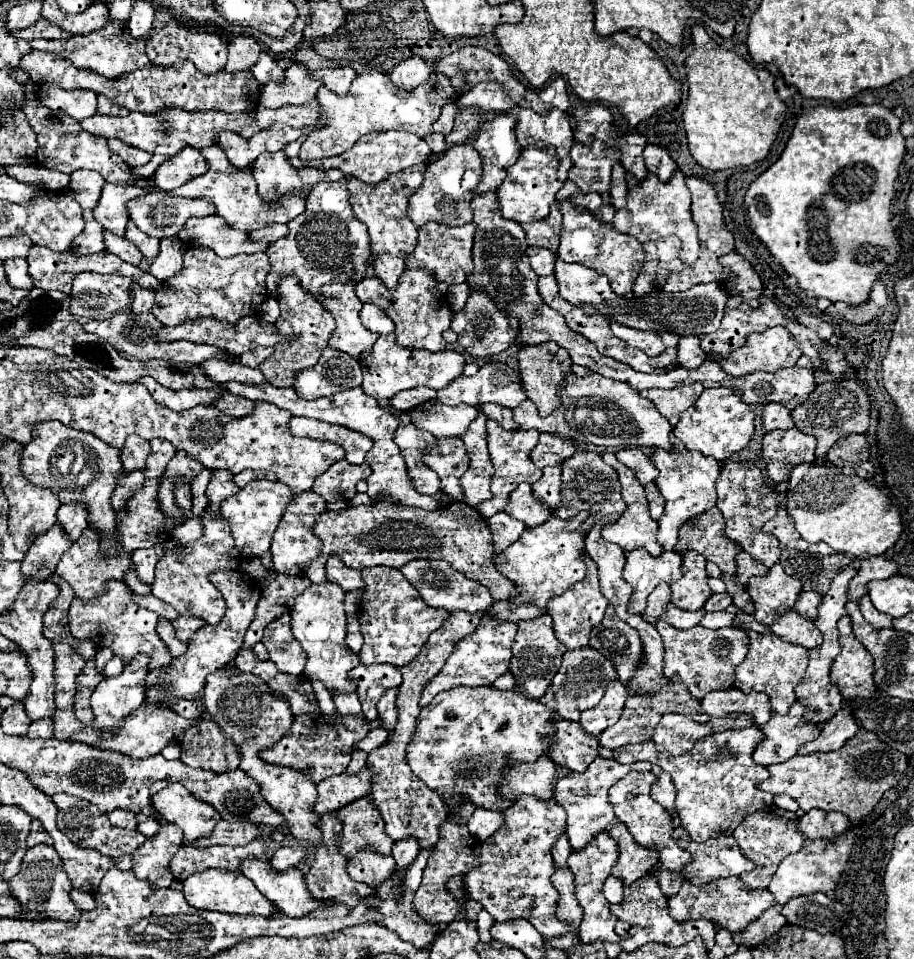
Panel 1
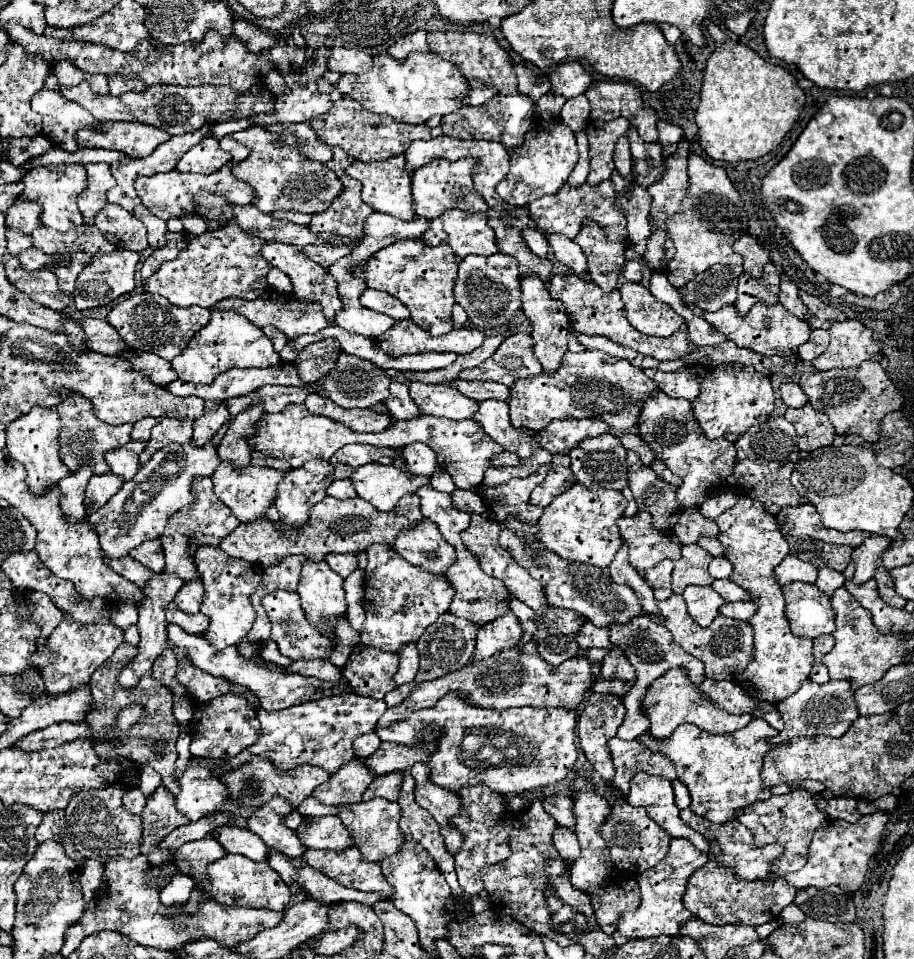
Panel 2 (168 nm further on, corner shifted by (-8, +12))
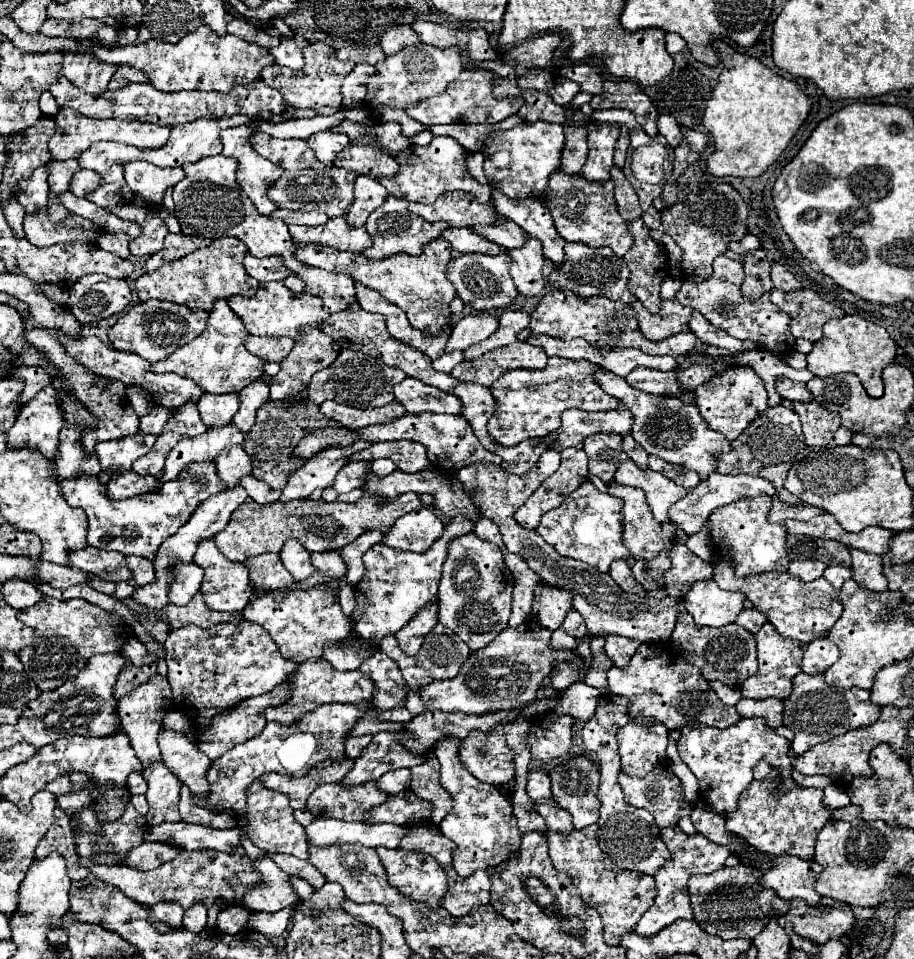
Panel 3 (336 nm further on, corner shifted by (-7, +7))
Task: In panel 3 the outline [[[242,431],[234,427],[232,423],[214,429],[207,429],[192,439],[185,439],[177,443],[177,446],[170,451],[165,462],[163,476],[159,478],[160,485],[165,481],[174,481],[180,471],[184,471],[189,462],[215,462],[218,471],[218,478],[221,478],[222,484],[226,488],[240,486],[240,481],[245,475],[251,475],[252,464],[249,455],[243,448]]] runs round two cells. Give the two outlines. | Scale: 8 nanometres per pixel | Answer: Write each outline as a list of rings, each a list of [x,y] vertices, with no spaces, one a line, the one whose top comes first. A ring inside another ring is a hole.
[[[229,423],[214,429],[208,428],[202,435],[180,441],[167,456],[163,476],[159,478],[160,485],[177,479],[189,462],[215,462],[221,450],[243,444],[243,440],[245,436],[242,431]]]
[[[236,444],[221,450],[215,459],[218,478],[226,488],[240,486],[240,481],[245,475],[251,475],[252,464],[243,444]]]

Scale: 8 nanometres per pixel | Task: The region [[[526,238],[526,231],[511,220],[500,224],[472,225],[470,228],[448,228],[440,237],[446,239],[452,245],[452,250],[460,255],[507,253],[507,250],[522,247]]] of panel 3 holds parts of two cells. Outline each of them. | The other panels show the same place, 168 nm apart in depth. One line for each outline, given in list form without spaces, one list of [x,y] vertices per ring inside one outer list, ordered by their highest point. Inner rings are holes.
[[[506,220],[506,222],[500,224],[491,222],[489,224],[472,225],[470,229],[482,235],[488,241],[506,247],[506,250],[522,247],[527,238],[526,231],[523,231],[517,223],[511,220]]]
[[[448,228],[443,231],[440,239],[446,239],[452,245],[452,250],[460,255],[468,253],[499,255],[507,253],[506,247],[488,241],[470,228]]]

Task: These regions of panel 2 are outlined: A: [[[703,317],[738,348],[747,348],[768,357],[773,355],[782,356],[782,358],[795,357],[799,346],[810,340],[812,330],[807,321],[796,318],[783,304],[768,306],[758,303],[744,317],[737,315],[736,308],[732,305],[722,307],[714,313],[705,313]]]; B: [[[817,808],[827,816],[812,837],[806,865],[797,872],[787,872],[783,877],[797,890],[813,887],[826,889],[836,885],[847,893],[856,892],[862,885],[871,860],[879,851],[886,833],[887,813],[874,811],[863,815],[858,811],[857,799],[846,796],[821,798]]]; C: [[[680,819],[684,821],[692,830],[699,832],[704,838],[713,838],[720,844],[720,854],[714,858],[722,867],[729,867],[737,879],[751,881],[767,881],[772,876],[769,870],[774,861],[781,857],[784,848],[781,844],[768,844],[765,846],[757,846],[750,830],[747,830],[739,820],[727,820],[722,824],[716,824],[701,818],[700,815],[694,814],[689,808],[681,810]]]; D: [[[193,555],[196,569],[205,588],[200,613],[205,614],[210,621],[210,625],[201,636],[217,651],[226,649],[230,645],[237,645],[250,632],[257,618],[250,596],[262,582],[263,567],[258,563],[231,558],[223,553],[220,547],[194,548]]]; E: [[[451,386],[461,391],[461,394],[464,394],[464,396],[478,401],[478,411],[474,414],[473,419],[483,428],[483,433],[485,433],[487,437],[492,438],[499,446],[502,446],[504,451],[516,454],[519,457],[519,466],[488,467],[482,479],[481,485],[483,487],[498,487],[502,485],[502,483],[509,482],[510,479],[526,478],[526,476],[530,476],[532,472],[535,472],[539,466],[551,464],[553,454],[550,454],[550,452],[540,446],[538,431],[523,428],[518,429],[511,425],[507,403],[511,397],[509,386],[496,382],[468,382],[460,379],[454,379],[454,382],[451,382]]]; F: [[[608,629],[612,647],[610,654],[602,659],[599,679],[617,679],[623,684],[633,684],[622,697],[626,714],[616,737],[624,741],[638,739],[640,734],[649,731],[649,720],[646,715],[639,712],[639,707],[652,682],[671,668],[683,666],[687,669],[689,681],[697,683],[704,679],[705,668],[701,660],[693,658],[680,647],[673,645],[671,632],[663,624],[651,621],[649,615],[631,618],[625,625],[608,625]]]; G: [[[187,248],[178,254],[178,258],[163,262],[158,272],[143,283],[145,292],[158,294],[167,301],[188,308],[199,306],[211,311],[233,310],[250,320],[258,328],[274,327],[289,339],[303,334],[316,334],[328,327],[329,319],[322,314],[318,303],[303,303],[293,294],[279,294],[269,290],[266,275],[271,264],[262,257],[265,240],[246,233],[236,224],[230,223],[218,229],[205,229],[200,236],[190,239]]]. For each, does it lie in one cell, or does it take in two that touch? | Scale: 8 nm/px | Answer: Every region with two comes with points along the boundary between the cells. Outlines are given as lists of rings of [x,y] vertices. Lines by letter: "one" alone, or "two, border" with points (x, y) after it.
A: one
B: two, border (863, 815), (853, 822), (839, 818), (828, 818)
C: one
D: one
E: two, border (478, 402), (483, 399), (498, 399), (506, 402)
F: two, border (612, 646), (617, 646), (633, 667), (636, 677), (634, 683)
G: two, border (268, 290), (253, 299), (235, 296), (226, 297), (208, 308)

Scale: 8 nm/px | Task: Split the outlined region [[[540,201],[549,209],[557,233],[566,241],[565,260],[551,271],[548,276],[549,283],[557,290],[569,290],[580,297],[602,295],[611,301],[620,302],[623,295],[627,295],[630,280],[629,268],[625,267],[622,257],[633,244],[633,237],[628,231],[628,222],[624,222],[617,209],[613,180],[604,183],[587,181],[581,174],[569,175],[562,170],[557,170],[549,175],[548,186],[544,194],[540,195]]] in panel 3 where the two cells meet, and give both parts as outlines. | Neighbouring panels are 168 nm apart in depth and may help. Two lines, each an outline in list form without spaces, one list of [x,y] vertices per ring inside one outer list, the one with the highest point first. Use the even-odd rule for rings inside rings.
[[[557,170],[549,175],[548,186],[540,195],[540,201],[549,209],[557,233],[566,242],[585,243],[594,248],[607,246],[621,258],[633,244],[628,222],[624,222],[617,209],[613,180],[604,183],[587,181],[581,174],[569,175]]]
[[[566,242],[564,246],[565,260],[563,263],[551,271],[548,276],[549,283],[557,290],[572,291],[575,295],[580,297],[594,297],[598,295],[605,296],[611,301],[620,302],[623,295],[627,295],[628,281],[630,280],[629,268],[625,267],[624,259],[613,254],[610,247],[588,247],[585,243]]]

